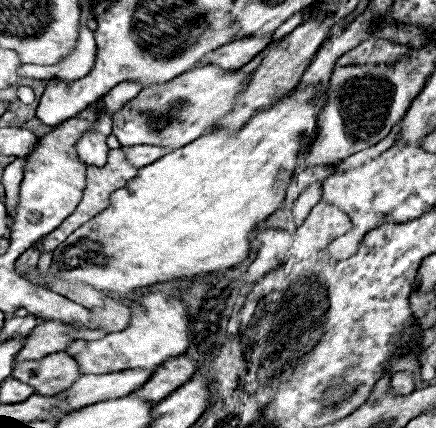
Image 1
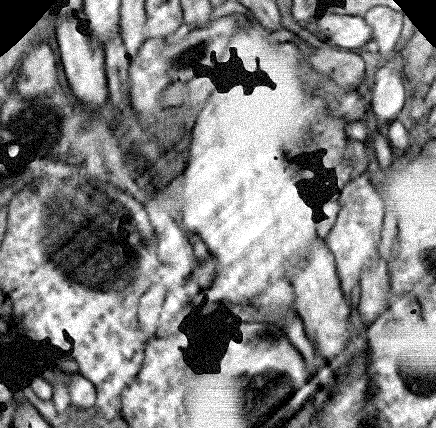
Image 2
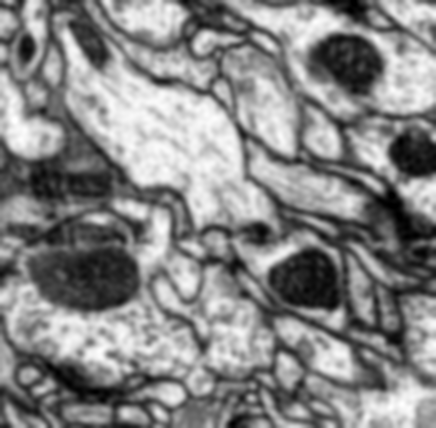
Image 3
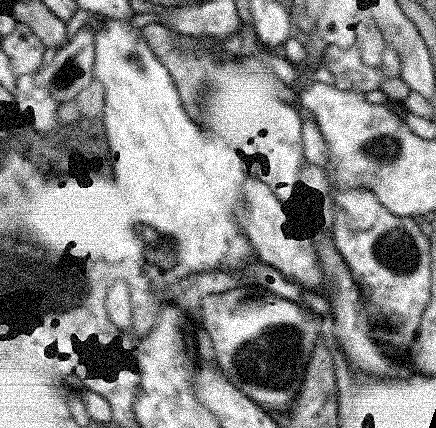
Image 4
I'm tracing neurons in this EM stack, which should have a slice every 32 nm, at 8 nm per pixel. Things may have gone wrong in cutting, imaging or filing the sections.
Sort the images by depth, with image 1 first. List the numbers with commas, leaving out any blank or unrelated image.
1, 3, 2, 4

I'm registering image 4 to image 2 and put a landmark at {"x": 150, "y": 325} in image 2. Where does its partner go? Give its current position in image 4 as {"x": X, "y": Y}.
{"x": 128, "y": 326}

